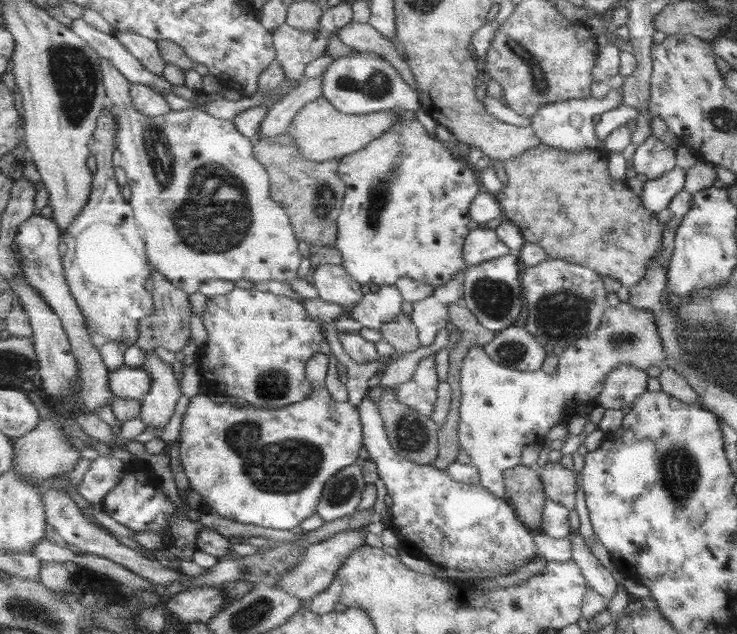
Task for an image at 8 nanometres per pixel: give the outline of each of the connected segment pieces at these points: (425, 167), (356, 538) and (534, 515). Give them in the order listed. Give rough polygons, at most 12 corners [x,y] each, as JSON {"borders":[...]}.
{"borders":[[[415,113],[340,159],[361,284],[465,274],[473,172]],[[363,528],[303,550],[277,587],[308,600],[323,593],[353,552]],[[537,469],[503,475],[503,501],[531,532],[541,526],[544,493]]]}

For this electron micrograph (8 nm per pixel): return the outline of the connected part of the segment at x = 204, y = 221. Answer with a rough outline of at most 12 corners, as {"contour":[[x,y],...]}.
{"contour":[[99,60],[153,268],[297,280],[255,141],[201,108],[147,116]]}

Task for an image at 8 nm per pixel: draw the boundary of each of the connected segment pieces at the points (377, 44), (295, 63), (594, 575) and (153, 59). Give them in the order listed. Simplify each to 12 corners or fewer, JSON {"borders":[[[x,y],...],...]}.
{"borders":[[[353,20],[338,38],[353,50],[375,52],[418,92],[405,54],[370,23]],[[283,24],[272,34],[289,79],[324,56],[329,38]],[[570,530],[571,560],[587,588],[607,604],[619,586],[615,571],[593,557],[578,530]],[[133,32],[116,38],[147,70],[164,76],[157,41]]]}

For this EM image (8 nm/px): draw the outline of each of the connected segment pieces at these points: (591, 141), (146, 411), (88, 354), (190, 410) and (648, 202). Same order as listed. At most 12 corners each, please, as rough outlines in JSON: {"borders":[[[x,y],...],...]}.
{"borders":[[[622,88],[541,105],[530,126],[539,143],[603,149],[593,118],[620,105]],[[149,349],[143,370],[152,378],[142,400],[146,428],[163,429],[183,396],[170,364]],[[33,215],[18,228],[22,275],[54,308],[80,364],[83,411],[117,396],[63,274],[62,230]],[[326,387],[283,408],[213,402],[178,447],[204,513],[279,530],[317,513],[364,446]],[[675,165],[642,185],[642,208],[655,214],[683,189],[684,170]]]}

